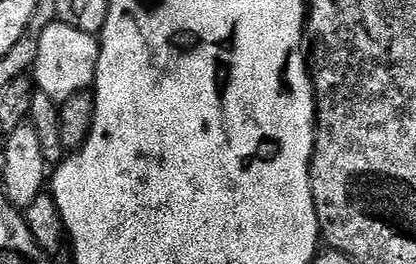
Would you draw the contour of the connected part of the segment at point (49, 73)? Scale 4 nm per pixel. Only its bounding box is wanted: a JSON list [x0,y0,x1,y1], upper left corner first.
[34,21,100,105]

